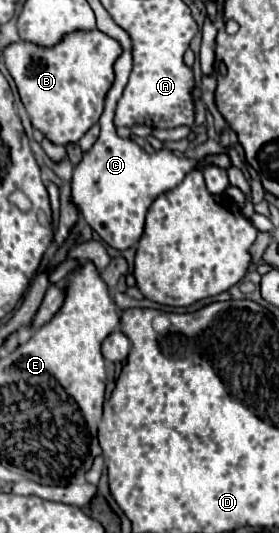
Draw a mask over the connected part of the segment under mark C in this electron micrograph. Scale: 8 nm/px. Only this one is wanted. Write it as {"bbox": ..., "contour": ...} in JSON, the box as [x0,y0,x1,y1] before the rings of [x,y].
{"bbox":[71,48,197,250],"contour":[[[125,48],[121,52],[121,56],[113,64],[113,72],[115,80],[105,96],[105,110],[99,118],[99,138],[91,146],[91,150],[83,152],[83,160],[73,168],[71,200],[85,222],[101,236],[101,240],[105,240],[111,248],[127,250],[139,242],[143,234],[145,214],[151,202],[159,194],[175,188],[185,178],[185,174],[197,166],[197,160],[181,158],[167,148],[147,154],[145,150],[139,150],[137,142],[133,142],[131,138],[121,138],[115,132],[113,114],[131,72],[131,48]]]}

